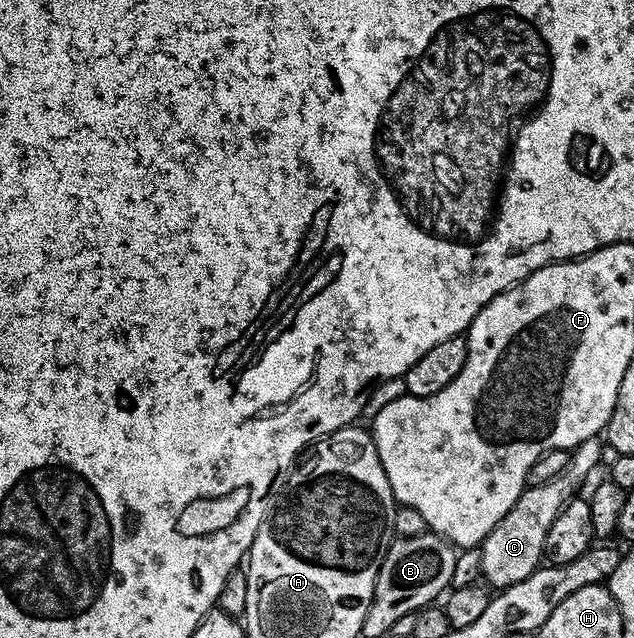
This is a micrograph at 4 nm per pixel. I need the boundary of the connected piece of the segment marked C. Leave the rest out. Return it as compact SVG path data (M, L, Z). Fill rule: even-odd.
M594 438L584 440L569 452L567 466L551 482L543 482L539 486L528 486L520 498L511 506L511 510L491 530L485 543L480 545L481 573L484 583L500 590L515 582L523 582L542 563L545 556L547 530L551 530L551 522L555 522L555 514L574 495L573 492L593 472L593 467L601 464L602 441Z

